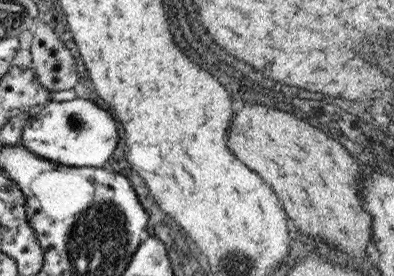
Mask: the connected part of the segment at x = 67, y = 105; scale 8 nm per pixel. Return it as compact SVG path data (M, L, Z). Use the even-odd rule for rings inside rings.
M75 97L69 101L54 102L50 100L49 103L45 104L45 107L35 111L25 122L17 145L23 146L27 151L42 159L63 166L101 167L103 163L107 163L111 153L115 151L115 147L119 143L115 119L107 111L97 106L95 102L87 99Z

